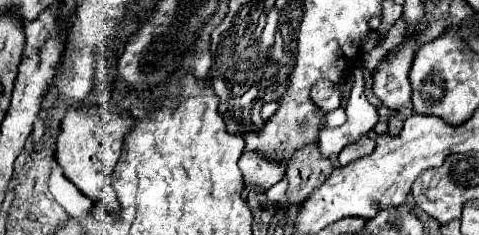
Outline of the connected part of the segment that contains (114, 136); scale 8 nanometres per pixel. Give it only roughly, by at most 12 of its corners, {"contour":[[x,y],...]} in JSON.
{"contour":[[68,106],[56,140],[64,176],[118,212],[110,174],[132,126],[108,106]]}

